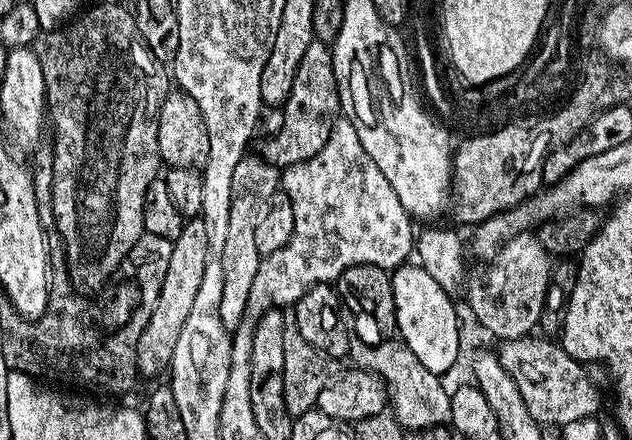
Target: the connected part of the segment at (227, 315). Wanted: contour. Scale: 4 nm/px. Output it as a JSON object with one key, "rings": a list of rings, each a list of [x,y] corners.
{"rings":[[[246,155],[239,159],[231,175],[231,211],[227,215],[227,239],[223,239],[223,251],[219,254],[223,263],[223,299],[219,299],[219,315],[225,328],[232,331],[245,320],[247,299],[251,295],[251,283],[255,283],[255,271],[261,266],[261,252],[255,247],[255,231],[267,207],[271,207],[271,195],[279,192],[279,170],[268,165],[260,155]]]}

